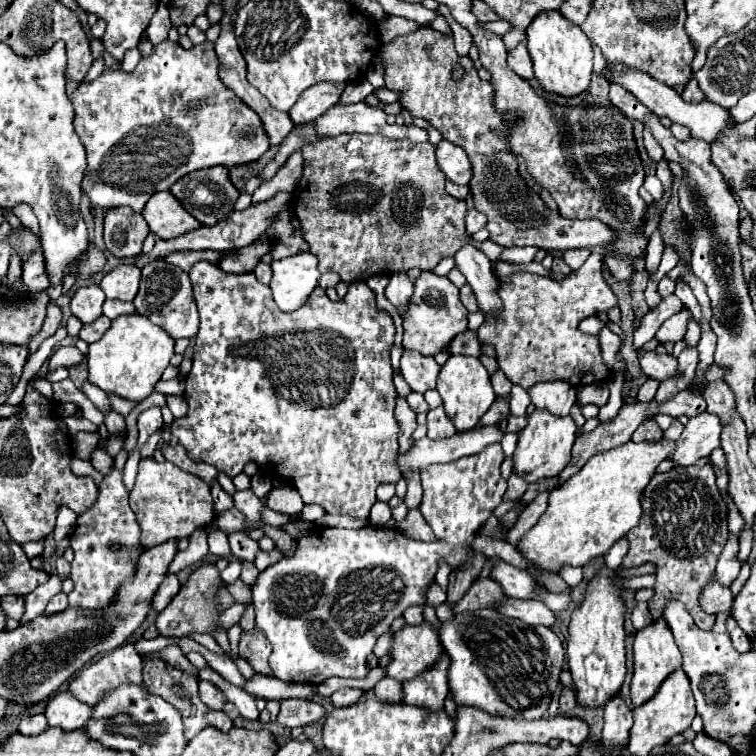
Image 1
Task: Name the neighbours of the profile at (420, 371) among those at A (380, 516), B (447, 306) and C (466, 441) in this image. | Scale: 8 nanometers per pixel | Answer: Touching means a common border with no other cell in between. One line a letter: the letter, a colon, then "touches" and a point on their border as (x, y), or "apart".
A: apart
B: touches (418, 351)
C: apart

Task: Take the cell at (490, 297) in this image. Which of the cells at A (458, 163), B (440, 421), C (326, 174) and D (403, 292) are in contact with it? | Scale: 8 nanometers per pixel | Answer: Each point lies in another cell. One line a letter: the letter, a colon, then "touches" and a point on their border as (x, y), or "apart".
A: apart
B: apart
C: touches (475, 247)
D: apart

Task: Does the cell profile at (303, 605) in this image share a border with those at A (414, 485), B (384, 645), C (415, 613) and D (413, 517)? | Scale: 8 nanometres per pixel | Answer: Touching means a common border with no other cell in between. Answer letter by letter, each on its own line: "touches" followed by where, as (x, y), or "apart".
A: touches (422, 489)
B: touches (377, 639)
C: touches (411, 606)
D: touches (426, 523)

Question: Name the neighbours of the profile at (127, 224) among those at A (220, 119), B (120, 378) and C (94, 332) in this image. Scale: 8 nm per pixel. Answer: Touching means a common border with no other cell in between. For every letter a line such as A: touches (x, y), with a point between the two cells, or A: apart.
A: touches (125, 206)
B: apart
C: apart

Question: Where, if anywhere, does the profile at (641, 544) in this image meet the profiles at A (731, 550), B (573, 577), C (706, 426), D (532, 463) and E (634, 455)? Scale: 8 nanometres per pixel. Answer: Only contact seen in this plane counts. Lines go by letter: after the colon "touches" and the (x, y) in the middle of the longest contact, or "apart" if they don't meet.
A: touches (720, 554)
B: apart
C: touches (691, 463)
D: apart
E: touches (640, 504)

